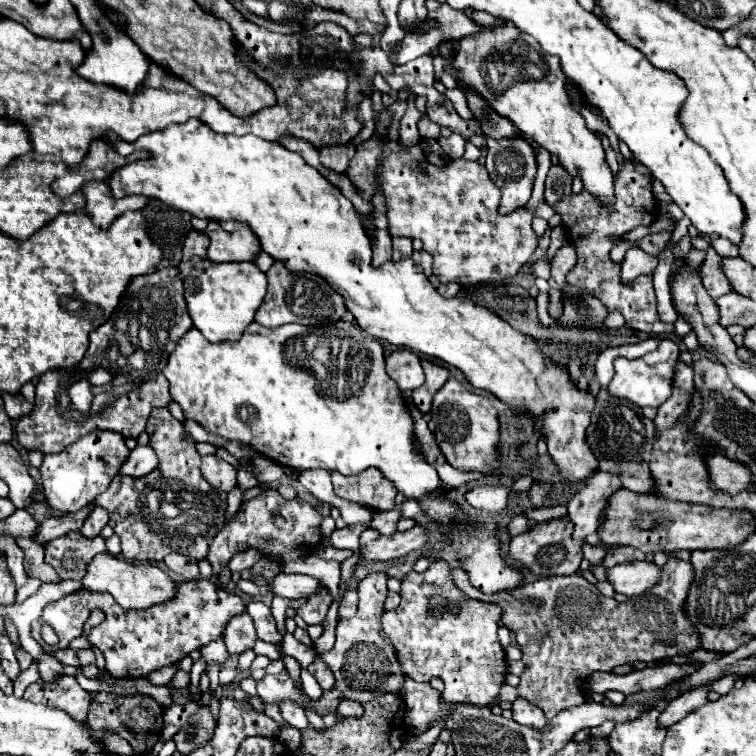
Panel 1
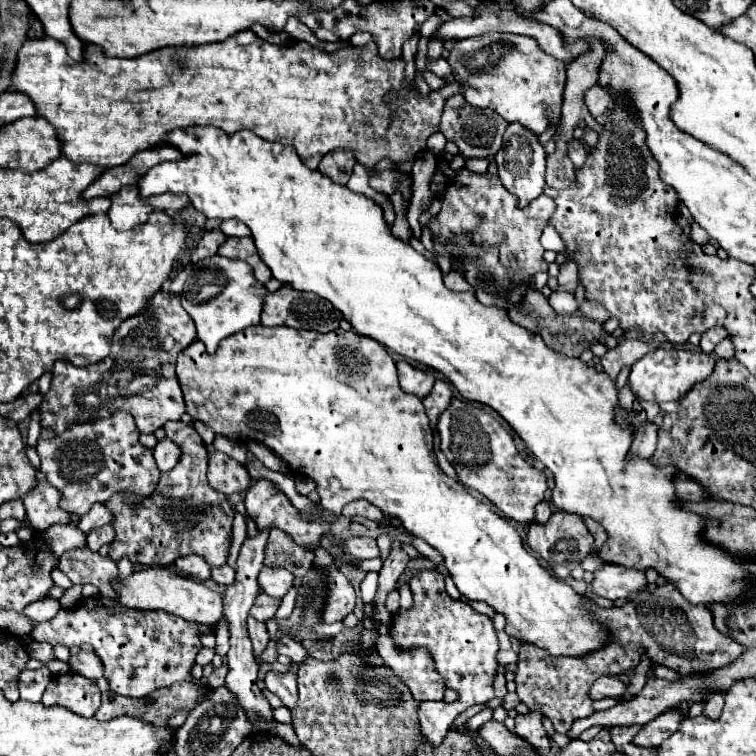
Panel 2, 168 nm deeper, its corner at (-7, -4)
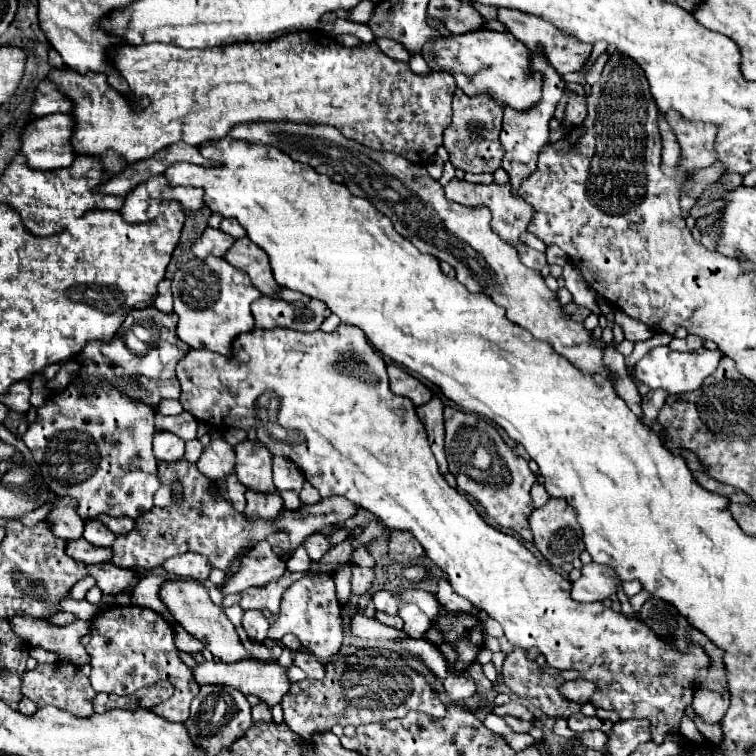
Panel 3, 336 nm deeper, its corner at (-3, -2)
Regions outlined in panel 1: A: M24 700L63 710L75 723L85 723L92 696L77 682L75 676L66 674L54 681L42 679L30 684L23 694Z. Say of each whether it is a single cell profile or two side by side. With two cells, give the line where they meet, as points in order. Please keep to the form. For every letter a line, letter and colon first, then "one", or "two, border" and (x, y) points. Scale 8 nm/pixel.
A: one

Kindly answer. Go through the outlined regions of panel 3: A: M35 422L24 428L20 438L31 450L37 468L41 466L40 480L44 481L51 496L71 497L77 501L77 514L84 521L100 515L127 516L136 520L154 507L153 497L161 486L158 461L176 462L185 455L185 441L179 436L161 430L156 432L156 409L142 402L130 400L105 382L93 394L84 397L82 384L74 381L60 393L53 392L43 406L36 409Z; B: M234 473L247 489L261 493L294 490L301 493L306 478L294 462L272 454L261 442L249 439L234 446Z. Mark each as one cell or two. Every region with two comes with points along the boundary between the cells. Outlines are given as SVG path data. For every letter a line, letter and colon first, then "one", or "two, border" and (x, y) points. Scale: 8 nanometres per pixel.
A: two, border (156, 432), (151, 440), (151, 448), (157, 461)
B: two, border (272, 457), (271, 476), (277, 490)

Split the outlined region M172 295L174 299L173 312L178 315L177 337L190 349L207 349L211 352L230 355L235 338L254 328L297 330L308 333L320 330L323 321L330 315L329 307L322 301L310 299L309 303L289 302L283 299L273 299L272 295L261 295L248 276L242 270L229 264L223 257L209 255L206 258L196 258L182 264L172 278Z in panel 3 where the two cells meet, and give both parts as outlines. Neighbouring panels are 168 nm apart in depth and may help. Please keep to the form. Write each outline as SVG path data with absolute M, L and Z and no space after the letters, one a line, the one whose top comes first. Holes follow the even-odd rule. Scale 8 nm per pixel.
M209 255L182 264L172 278L173 312L178 315L177 337L190 349L207 349L230 355L235 338L254 330L251 304L260 298L248 276L223 257Z
M262 295L250 307L254 328L258 329L281 327L303 333L315 332L320 330L323 321L330 315L329 307L316 299L301 303Z

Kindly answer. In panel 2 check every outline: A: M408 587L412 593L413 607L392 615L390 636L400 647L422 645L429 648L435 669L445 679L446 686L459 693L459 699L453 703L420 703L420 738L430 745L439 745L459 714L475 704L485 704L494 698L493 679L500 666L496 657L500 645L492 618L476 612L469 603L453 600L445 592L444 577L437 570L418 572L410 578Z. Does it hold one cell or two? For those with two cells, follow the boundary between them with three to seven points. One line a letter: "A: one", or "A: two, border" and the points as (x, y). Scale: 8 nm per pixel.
A: one

